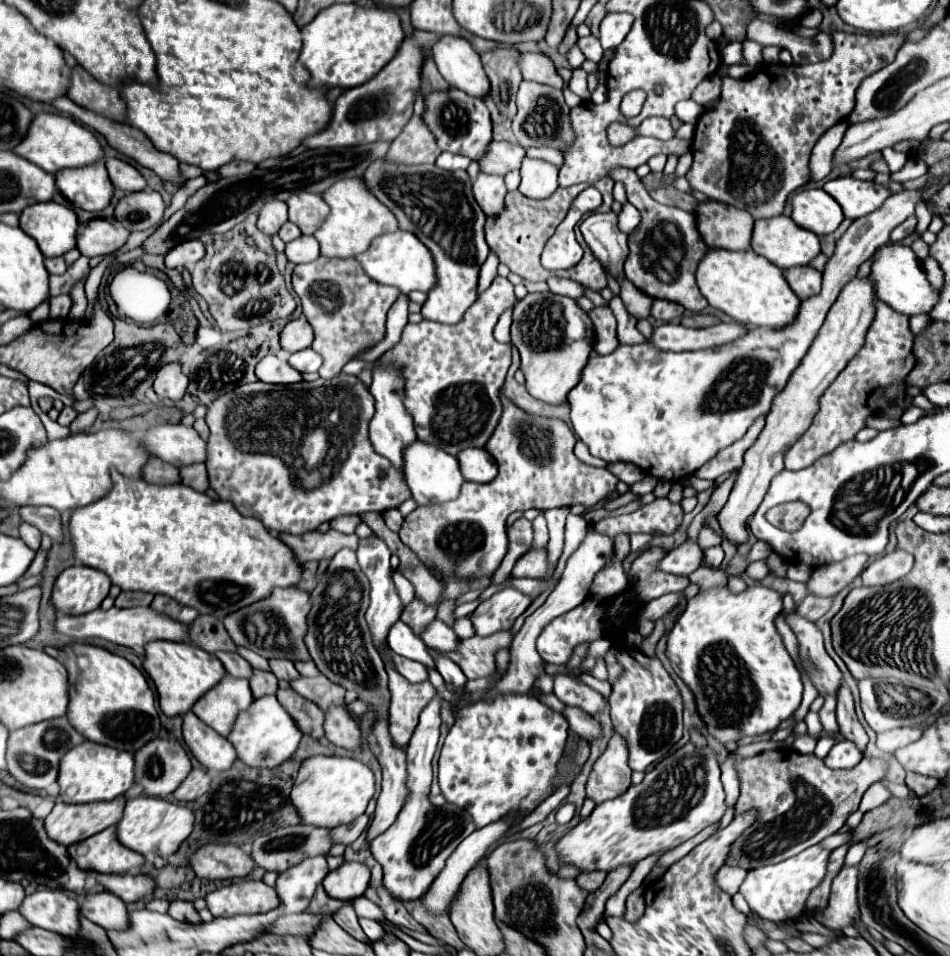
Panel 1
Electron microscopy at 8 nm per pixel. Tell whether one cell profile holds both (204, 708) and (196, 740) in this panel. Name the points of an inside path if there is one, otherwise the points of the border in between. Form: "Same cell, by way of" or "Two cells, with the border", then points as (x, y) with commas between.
Two cells, with the border (191, 710), (201, 721), (203, 721), (203, 723), (209, 725), (209, 727), (211, 729), (214, 729), (217, 733), (219, 733), (219, 735), (226, 737)

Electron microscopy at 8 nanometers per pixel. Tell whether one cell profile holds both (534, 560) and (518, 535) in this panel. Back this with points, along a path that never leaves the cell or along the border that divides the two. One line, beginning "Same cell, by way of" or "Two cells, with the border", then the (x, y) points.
Two cells, with the border (511, 577), (510, 574), (512, 573), (513, 567), (517, 564), (517, 561), (523, 555), (525, 555), (526, 552), (529, 552), (530, 550)

